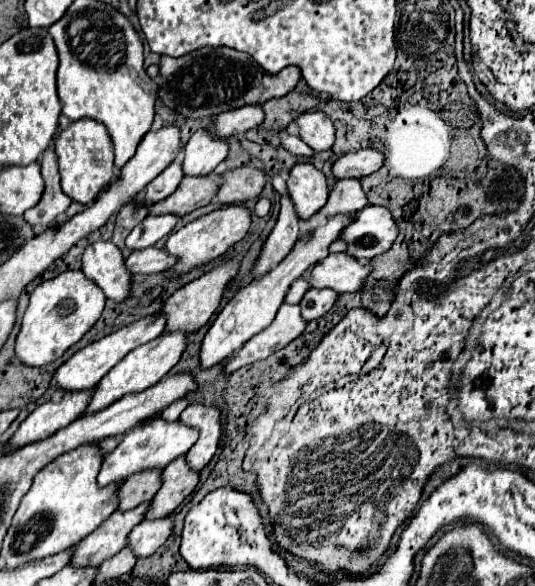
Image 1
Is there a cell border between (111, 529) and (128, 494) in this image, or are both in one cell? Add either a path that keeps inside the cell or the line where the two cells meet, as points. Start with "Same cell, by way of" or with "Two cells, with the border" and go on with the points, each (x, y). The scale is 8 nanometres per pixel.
Two cells, with the border (117, 509), (121, 510), (122, 512), (125, 512), (129, 509), (135, 508), (136, 506), (139, 506), (140, 504), (149, 503)

